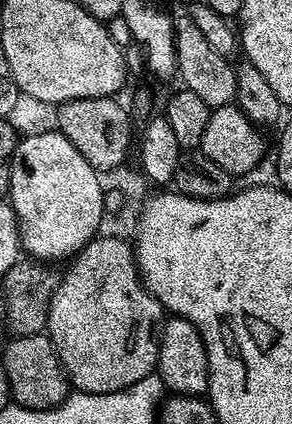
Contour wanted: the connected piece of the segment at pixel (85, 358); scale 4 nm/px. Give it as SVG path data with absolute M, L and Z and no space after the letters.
M98 234L86 248L72 257L69 269L57 282L49 307L47 335L57 351L66 377L76 391L107 394L131 387L157 366L157 342L161 339L163 309L141 282L132 243L117 236Z

